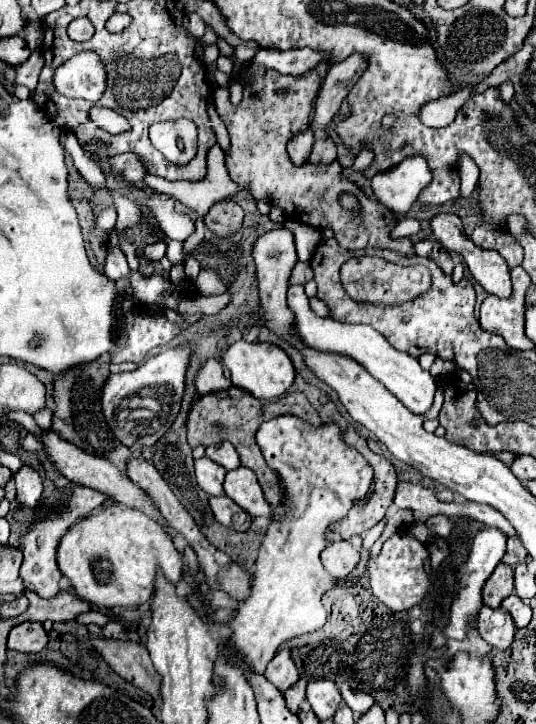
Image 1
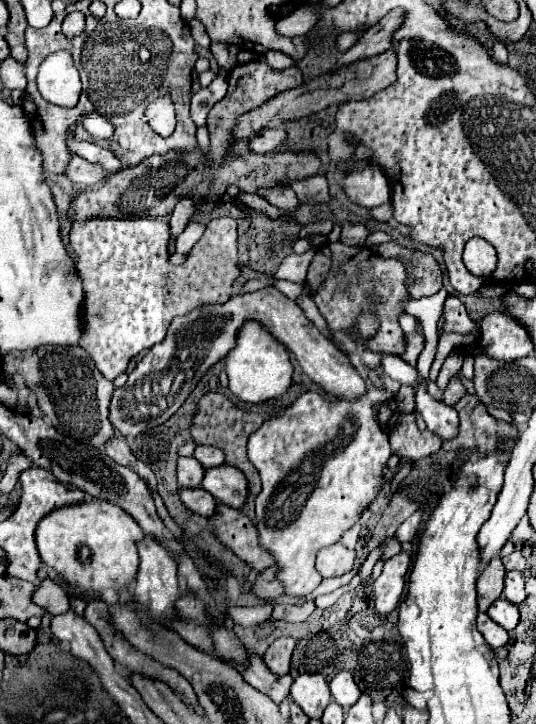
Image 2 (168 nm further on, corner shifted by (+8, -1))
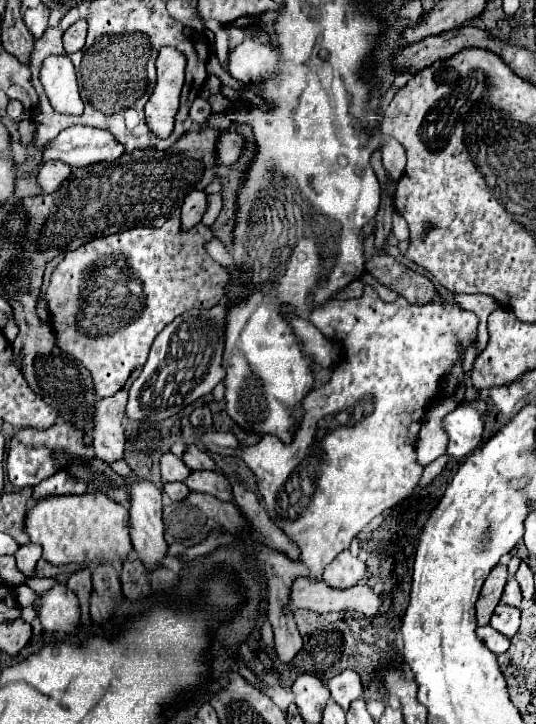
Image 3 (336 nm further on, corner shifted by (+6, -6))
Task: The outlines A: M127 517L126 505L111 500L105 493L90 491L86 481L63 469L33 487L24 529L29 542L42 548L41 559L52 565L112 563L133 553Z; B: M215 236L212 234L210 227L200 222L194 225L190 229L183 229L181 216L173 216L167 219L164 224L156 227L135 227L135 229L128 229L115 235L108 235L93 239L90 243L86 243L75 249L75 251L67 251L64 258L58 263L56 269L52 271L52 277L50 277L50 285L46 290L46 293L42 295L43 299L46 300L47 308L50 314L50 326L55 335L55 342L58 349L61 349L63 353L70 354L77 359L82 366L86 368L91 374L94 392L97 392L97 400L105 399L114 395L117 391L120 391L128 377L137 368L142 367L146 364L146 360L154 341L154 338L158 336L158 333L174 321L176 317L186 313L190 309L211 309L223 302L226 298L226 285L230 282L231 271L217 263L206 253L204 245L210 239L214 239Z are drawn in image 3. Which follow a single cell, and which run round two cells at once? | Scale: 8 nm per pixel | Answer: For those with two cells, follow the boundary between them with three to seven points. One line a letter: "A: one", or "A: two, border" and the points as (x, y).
A: two, border (89, 491), (87, 490), (79, 494), (47, 495), (30, 503)
B: one

